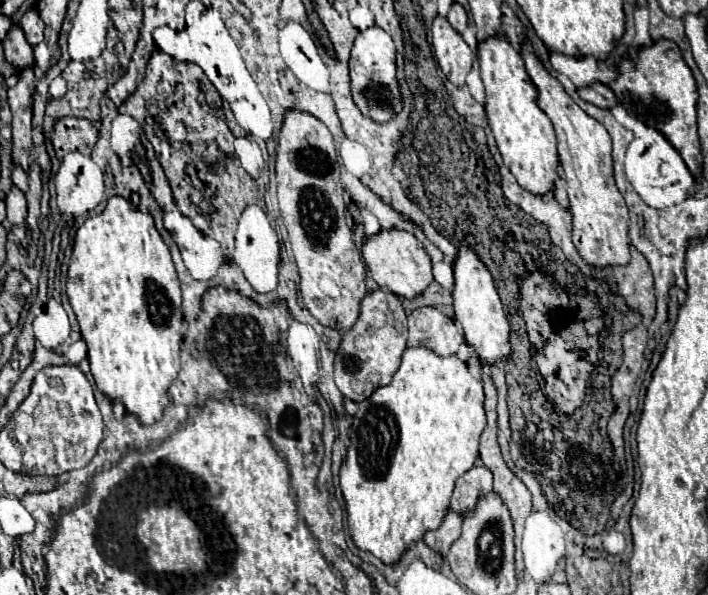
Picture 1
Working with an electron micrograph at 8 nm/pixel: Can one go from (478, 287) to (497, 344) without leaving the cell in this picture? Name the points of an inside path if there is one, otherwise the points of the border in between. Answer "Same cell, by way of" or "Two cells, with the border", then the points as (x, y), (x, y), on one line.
Same cell, by way of (493, 345)

